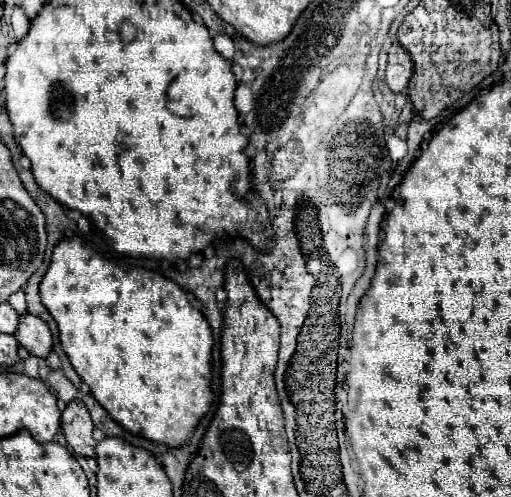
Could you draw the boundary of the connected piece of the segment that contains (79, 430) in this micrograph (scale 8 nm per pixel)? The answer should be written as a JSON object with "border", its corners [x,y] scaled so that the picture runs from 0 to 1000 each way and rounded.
{"border":[[[143,805],[123,825],[119,865],[135,889],[135,897],[159,918],[186,918],[186,885],[182,885],[182,849],[174,825],[159,805]]]}

